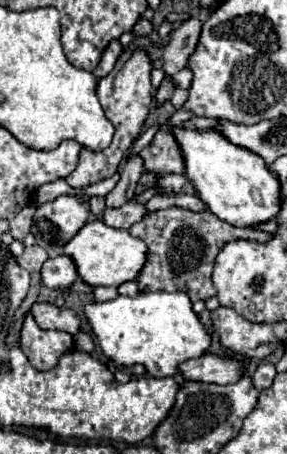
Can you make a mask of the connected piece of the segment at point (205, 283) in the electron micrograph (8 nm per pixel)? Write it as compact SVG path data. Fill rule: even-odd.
M169 207L163 211L149 213L143 221L135 223L129 233L147 245L147 261L137 275L139 291L185 291L191 301L207 301L215 295L211 273L215 255L219 249L235 239L267 241L271 235L255 231L251 227L235 227L217 219L211 211L195 213L181 207Z

